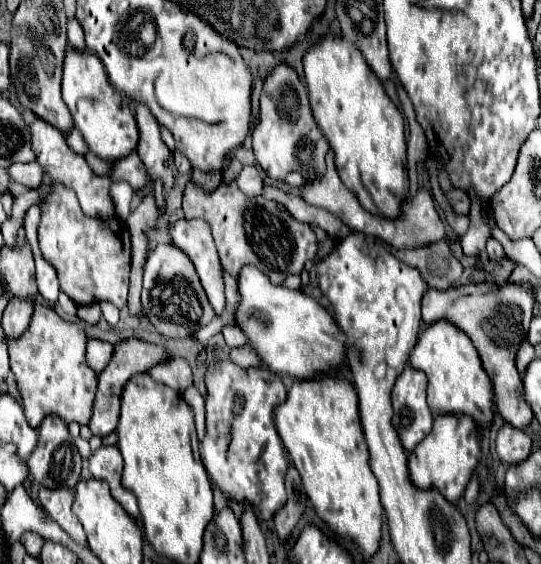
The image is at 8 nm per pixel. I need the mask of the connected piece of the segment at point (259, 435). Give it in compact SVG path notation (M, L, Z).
M218 361L206 371L206 437L200 441L200 459L224 497L250 503L268 521L286 501L284 477L288 457L274 429L274 409L286 399L282 377L266 367L242 369L232 361Z

